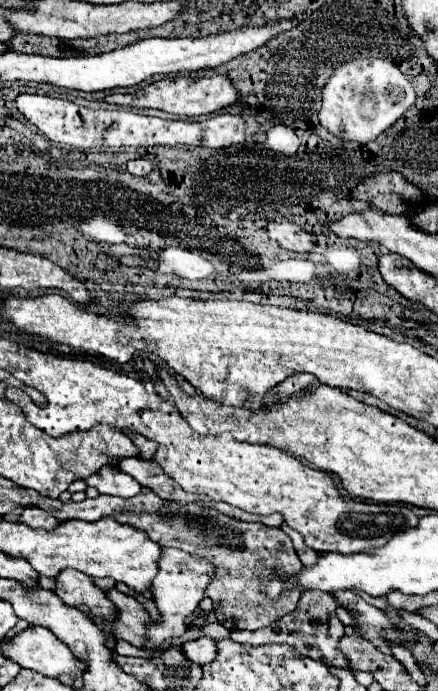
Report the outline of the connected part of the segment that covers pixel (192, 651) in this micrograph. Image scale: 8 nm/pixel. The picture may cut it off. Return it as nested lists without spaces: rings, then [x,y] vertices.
[[[198,638],[198,640],[186,642],[186,644],[182,644],[182,650],[190,662],[196,662],[200,666],[208,664],[216,658],[216,646],[214,646],[212,638]]]

